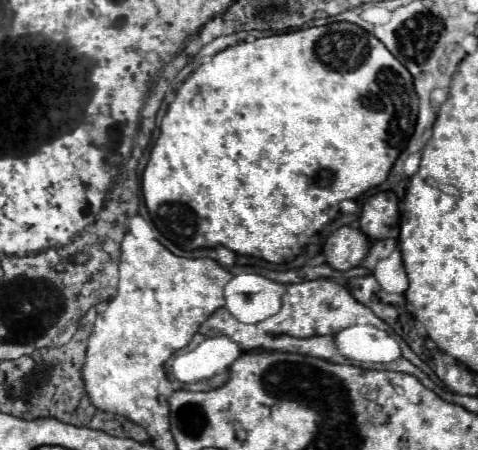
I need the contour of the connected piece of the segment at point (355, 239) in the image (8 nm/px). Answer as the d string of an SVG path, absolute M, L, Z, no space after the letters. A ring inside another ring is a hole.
M341 227L323 243L323 255L329 267L337 271L349 271L363 261L369 251L369 239L359 229Z

